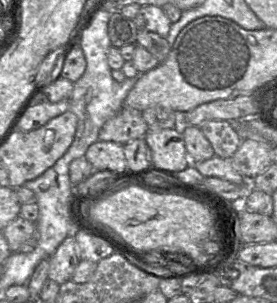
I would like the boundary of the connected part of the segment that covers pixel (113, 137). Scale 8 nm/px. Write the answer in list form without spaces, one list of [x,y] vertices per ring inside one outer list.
[[[122,107],[102,126],[98,139],[99,141],[112,141],[125,145],[134,139],[144,137],[147,131],[148,125],[143,119],[142,111]]]

